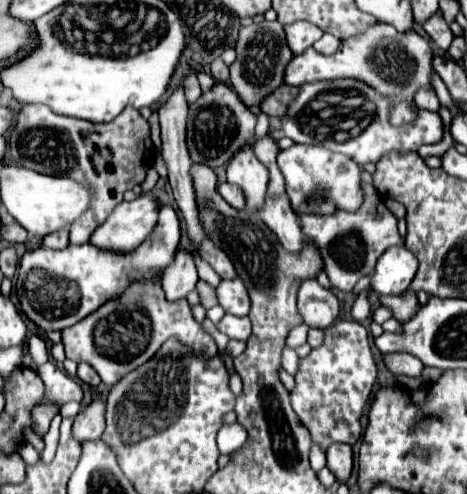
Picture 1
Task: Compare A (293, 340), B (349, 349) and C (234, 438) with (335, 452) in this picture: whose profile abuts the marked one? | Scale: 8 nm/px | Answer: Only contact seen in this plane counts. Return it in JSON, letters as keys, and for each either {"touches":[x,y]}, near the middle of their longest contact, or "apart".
{"A":"apart","B":{"touches":[339,442]},"C":"apart"}

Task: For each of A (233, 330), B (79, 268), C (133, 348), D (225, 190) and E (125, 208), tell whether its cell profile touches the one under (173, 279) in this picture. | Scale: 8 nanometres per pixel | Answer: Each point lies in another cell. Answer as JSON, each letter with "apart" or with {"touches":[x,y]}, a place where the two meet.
{"A":"apart","B":{"touches":[169,264]},"C":{"touches":[166,297]},"D":"apart","E":"apart"}

